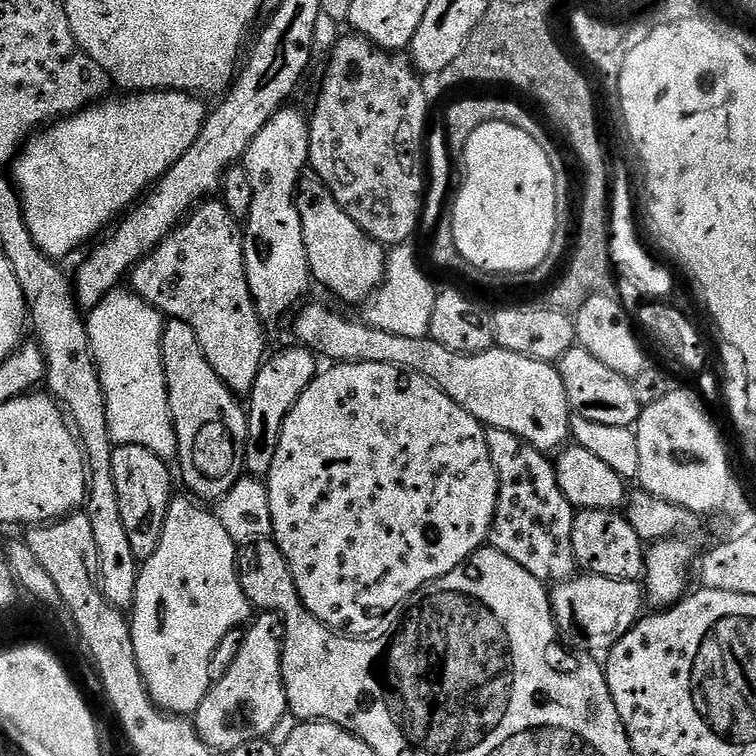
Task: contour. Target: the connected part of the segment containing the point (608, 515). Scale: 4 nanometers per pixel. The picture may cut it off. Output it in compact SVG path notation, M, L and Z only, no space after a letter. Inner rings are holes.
M616 510L577 511L574 518L574 554L585 573L605 576L611 580L639 581L646 571L646 545L638 538L627 515Z

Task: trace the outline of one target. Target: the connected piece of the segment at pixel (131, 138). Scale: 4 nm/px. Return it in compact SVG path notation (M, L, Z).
M157 90L120 95L124 96L117 100L101 99L80 112L47 125L21 147L11 165L10 176L18 185L26 226L30 234L34 234L34 242L38 242L47 256L61 258L70 255L79 244L86 243L108 223L111 225L117 217L127 213L142 194L165 176L190 146L194 146L210 111L199 95L190 92Z

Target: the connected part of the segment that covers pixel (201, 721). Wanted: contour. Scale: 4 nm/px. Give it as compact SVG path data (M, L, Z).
M261 611L251 621L248 633L232 660L232 665L224 672L224 677L217 679L208 689L202 706L194 713L196 732L200 735L200 741L206 746L216 749L220 754L231 754L242 742L262 740L271 737L272 731L280 724L280 719L288 712L286 702L286 690L282 682L282 666L280 665L280 646L284 638L284 623L276 612Z

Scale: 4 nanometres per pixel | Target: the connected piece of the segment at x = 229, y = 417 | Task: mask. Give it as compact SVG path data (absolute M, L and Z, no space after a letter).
M169 319L164 333L158 336L158 356L164 359L162 378L168 383L168 405L172 411L172 424L176 428L178 438L178 465L184 475L184 484L193 497L201 501L215 502L221 500L245 475L244 447L246 446L246 430L248 429L248 413L245 405L214 374L214 366L206 362L206 354L202 354L202 346L190 326L181 320Z

